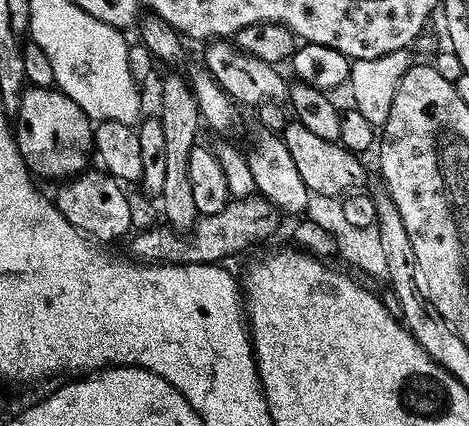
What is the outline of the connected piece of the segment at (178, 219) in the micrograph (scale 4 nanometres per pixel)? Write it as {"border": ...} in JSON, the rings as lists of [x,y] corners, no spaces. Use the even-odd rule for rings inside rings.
{"border":[[[169,77],[161,85],[161,112],[159,112],[163,133],[166,136],[167,166],[163,179],[163,191],[159,201],[163,207],[166,224],[179,233],[188,232],[199,218],[192,197],[191,179],[188,178],[188,156],[196,145],[197,131],[203,122],[197,109],[196,99],[189,88],[186,78]],[[197,137],[197,138],[196,138]]]}

